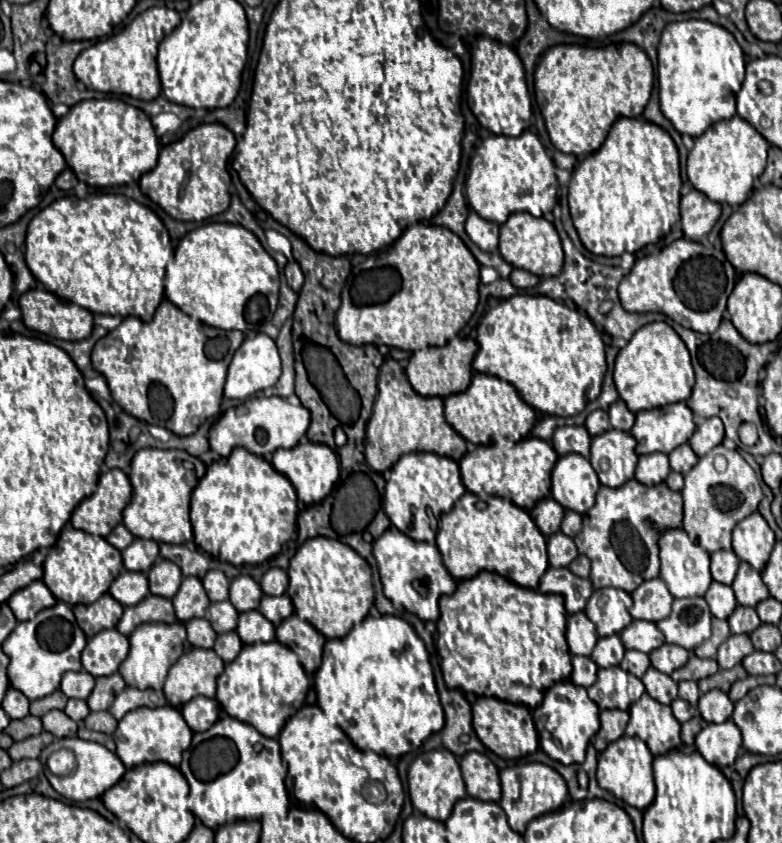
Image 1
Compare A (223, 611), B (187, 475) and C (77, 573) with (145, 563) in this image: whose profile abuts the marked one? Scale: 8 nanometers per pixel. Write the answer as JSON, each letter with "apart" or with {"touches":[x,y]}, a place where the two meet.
{"A":"apart","B":{"touches":[147,538]},"C":{"touches":[122,560]}}

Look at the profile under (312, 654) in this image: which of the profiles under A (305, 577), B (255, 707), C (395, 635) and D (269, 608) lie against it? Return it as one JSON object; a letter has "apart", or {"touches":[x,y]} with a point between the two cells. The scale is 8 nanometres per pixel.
{"A":{"touches":[312,625]},"B":{"touches":[295,654]},"C":{"touches":[321,659]},"D":{"touches":[284,620]}}

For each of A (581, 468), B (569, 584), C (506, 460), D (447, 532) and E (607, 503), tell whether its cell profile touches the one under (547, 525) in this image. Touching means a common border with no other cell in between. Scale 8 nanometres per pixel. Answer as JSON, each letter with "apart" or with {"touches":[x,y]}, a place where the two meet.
{"A":{"touches":[557,502]},"B":"apart","C":{"touches":[540,500]},"D":{"touches":[537,526]},"E":"apart"}

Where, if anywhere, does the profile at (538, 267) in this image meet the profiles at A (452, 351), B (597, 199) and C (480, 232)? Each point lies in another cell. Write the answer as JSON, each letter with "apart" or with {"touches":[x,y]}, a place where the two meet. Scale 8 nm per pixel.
{"A":"apart","B":"apart","C":{"touches":[498,238]}}

